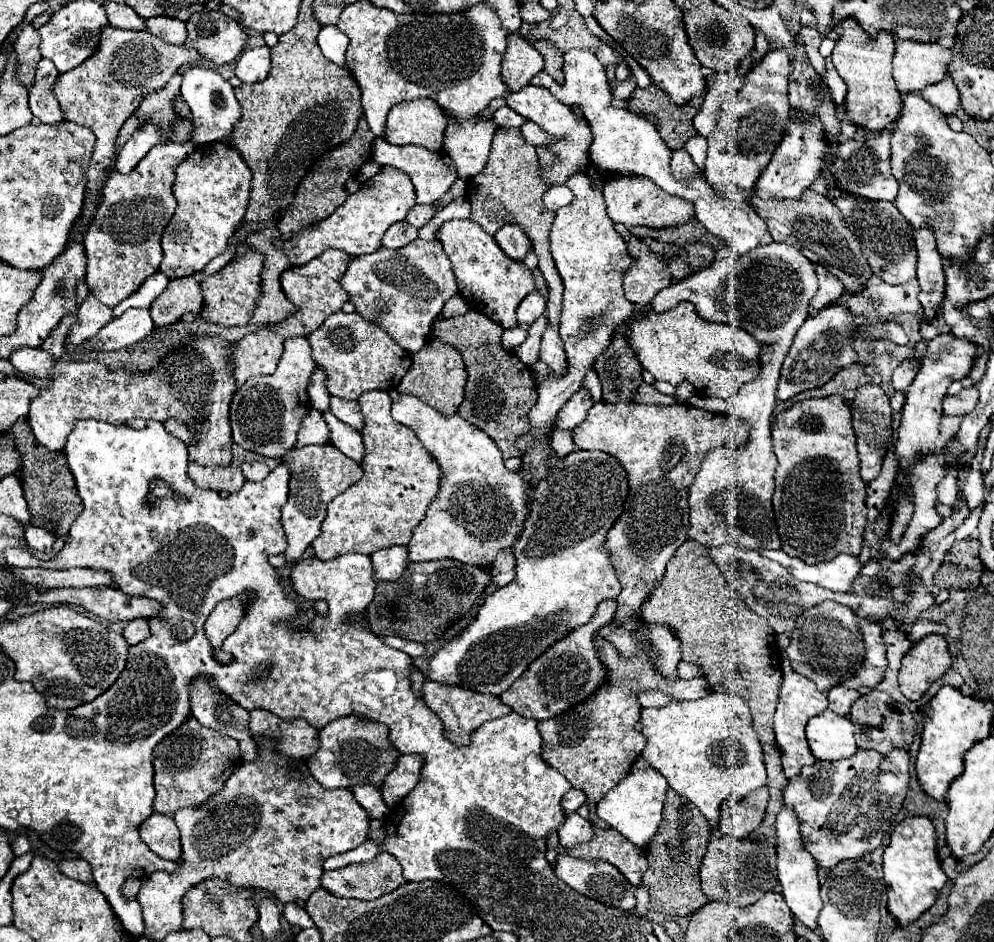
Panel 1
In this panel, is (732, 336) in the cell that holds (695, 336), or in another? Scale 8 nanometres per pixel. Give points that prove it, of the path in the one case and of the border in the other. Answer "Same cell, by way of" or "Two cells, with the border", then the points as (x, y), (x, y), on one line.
Same cell, by way of (714, 342)

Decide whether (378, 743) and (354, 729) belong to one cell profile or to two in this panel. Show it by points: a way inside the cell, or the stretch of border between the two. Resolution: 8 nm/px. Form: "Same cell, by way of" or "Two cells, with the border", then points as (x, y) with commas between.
Same cell, by way of (367, 733)

